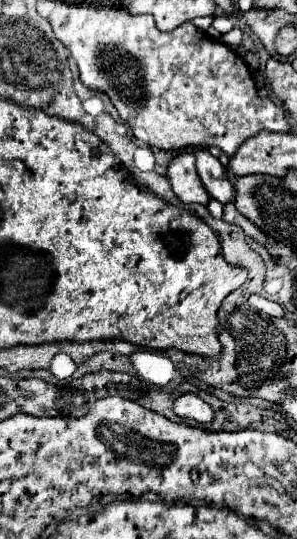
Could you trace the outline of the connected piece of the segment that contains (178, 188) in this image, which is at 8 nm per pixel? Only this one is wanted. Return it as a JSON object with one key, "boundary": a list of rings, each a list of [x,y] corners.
{"boundary":[[[184,152],[176,154],[172,162],[168,164],[166,178],[170,180],[170,186],[174,194],[184,202],[184,204],[208,204],[208,192],[202,188],[202,182],[198,180],[198,174],[194,172],[194,154]]]}

